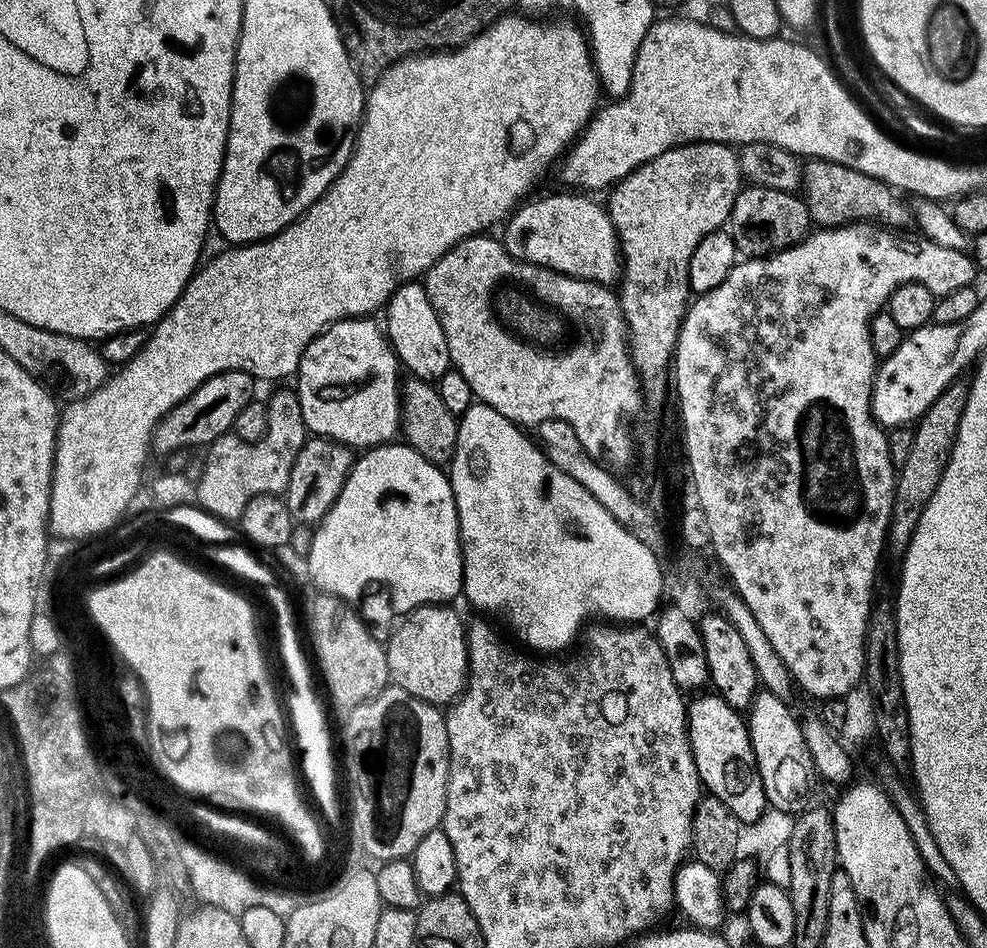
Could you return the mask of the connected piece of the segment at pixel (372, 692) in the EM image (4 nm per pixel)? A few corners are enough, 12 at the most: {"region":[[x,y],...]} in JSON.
{"region":[[351,604],[304,608],[328,696],[347,714],[389,687],[385,645]]}

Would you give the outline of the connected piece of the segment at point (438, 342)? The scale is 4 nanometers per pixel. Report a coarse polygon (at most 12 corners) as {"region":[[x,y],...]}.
{"region":[[423,283],[388,299],[386,335],[418,380],[452,368]]}

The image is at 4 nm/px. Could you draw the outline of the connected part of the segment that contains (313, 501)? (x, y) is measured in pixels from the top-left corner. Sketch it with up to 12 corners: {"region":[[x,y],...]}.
{"region":[[337,440],[304,441],[286,499],[296,524],[334,506],[354,463]]}

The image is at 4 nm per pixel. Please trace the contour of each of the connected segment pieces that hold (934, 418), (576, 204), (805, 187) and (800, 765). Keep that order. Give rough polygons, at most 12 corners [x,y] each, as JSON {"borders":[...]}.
{"borders":[[[970,384],[915,421],[896,473],[886,552],[903,557],[950,462]],[[576,190],[521,203],[504,248],[595,284],[622,276],[607,207]],[[803,161],[813,225],[910,220],[894,189],[838,162]],[[761,690],[746,723],[769,805],[799,814],[818,777],[789,701]]]}

